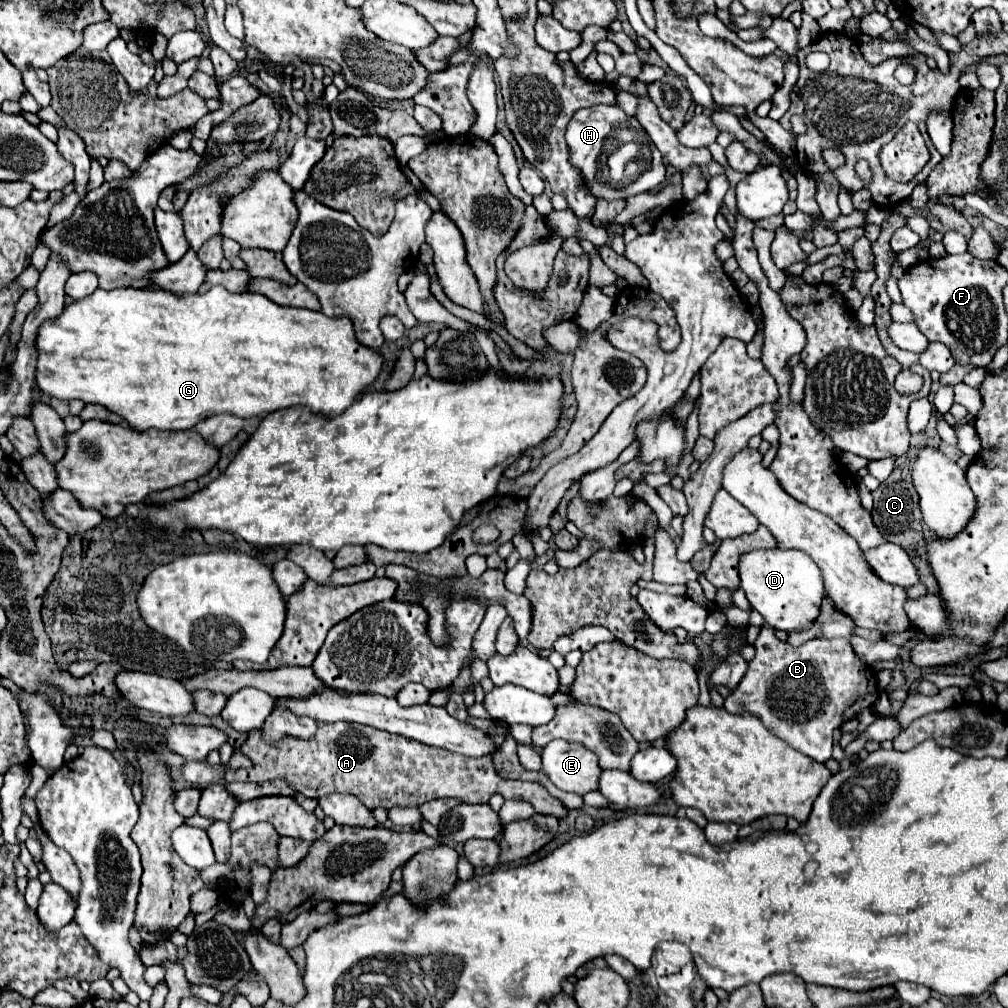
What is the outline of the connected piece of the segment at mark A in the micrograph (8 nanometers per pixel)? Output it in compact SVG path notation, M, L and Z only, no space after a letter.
M320 722L318 734L310 740L300 740L300 738L286 738L282 746L262 746L262 740L258 738L258 730L248 732L246 742L240 746L240 750L254 762L252 768L238 768L230 770L226 774L226 782L272 782L272 780L286 780L290 788L296 792L308 796L308 798L322 798L334 792L348 792L356 794L360 802L372 810L376 806L382 808L392 808L392 806L420 806L422 802L436 800L436 798L460 798L462 802L468 804L486 804L494 794L502 794L506 800L526 800L534 806L536 812L540 814L552 814L556 818L566 816L566 808L560 800L552 798L544 786L536 782L522 782L522 780L506 780L502 778L492 762L492 754L480 756L480 758L470 758L454 752L446 752L436 746L426 746L418 740L392 734L386 730L378 730L372 726L364 724L352 724L352 722L334 722L334 724L324 724Z

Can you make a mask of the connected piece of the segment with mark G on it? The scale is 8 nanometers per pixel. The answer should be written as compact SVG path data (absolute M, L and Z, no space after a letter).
M222 286L210 288L206 294L184 294L184 296L174 296L166 290L148 290L148 288L116 288L116 290L102 290L98 288L94 294L82 300L74 300L70 306L64 308L64 314L58 318L44 322L44 326L38 330L38 366L36 366L36 382L42 392L56 396L60 400L72 400L78 398L86 404L102 404L108 410L120 414L132 428L136 430L148 430L148 428L158 428L158 430L190 430L204 418L216 416L216 414L232 414L238 418L256 418L270 414L274 410L290 408L290 406L308 406L314 414L322 414L324 418L336 418L340 416L346 408L350 408L356 398L362 394L362 390L372 384L382 368L384 368L384 356L378 350L372 350L364 344L358 342L354 324L350 318L330 318L322 312L316 310L306 310L306 308L288 308L288 306L278 306L272 300L268 300L262 294L254 292L240 292L232 294L224 290Z

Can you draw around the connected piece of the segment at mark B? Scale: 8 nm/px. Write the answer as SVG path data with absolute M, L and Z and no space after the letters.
M768 624L760 628L760 636L754 642L756 656L748 666L748 672L740 680L738 688L726 698L724 708L730 714L744 714L750 712L762 720L762 724L780 740L784 740L794 750L810 756L816 762L826 762L832 758L832 734L840 728L846 720L856 718L862 710L868 710L878 700L878 684L876 674L868 664L860 658L856 662L856 654L846 638L832 638L832 640L810 640L798 648L790 646L788 642L780 640L774 634L774 628Z

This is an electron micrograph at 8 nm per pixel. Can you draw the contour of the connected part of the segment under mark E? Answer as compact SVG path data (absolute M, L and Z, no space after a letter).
M552 740L542 748L542 772L564 792L586 794L598 788L598 756L582 744Z

